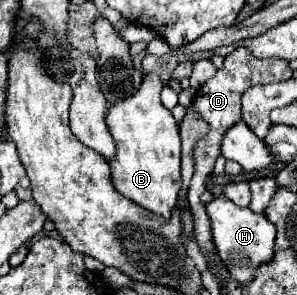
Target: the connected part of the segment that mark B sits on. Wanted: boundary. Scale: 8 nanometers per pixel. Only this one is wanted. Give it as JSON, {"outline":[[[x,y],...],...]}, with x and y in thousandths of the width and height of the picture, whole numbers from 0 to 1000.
{"outline":[[[492,247],[478,288],[458,308],[458,322],[438,322],[431,336],[364,363],[357,424],[377,451],[384,485],[391,485],[391,519],[384,519],[377,539],[364,539],[364,553],[370,553],[370,573],[377,573],[377,627],[404,661],[418,661],[438,681],[465,688],[471,702],[512,715],[519,729],[545,729],[552,742],[572,742],[579,708],[593,702],[593,681],[599,681],[599,647],[613,634],[606,451],[599,451],[593,403],[579,397],[579,383],[539,342],[545,295],[552,295],[552,281],[525,247]]]}

